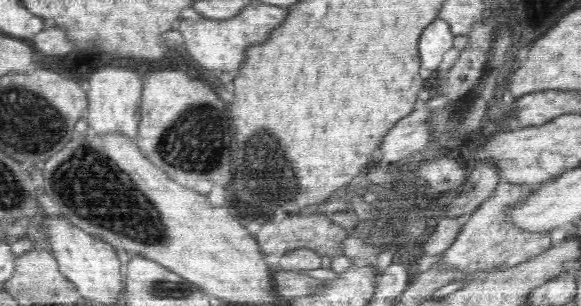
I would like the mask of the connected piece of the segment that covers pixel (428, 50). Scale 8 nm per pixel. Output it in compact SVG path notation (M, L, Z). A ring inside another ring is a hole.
M436 18L431 25L428 25L419 43L422 69L436 71L438 64L444 59L444 53L453 48L454 37L450 32L450 26L443 19Z

